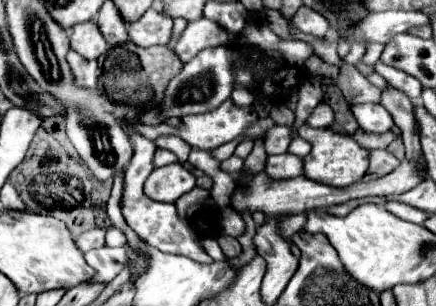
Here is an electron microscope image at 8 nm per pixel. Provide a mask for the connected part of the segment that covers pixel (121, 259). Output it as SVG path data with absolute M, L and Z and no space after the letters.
M100 247L84 253L84 259L96 271L96 275L90 281L110 283L124 269L128 261L128 253L126 253L126 247L116 247L116 249Z

